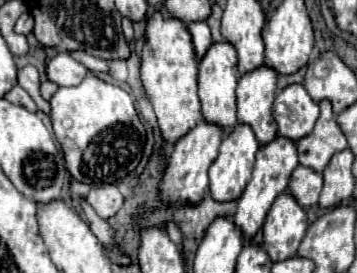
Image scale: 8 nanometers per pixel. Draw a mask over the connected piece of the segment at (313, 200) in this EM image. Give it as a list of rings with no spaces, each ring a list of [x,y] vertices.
[[[299,165],[293,171],[291,183],[289,183],[289,191],[299,201],[301,207],[307,209],[311,205],[317,205],[321,189],[323,189],[323,175],[317,173],[315,169]]]

